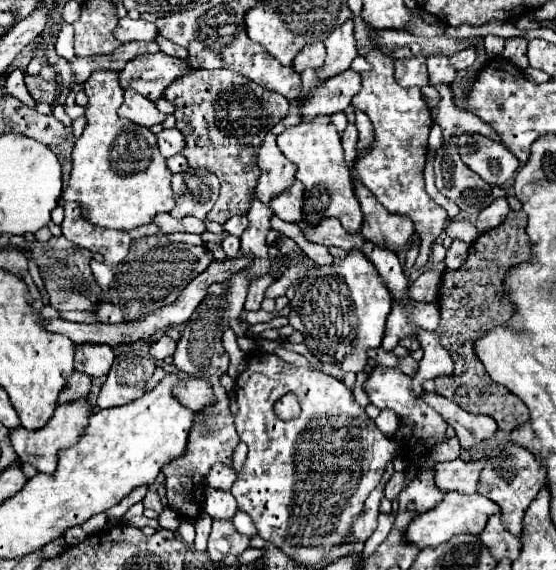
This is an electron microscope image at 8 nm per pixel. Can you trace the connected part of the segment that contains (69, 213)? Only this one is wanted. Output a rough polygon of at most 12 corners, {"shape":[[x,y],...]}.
{"shape":[[62,202],[62,234],[106,264],[120,264],[130,248],[128,232],[90,226],[78,206]]}

